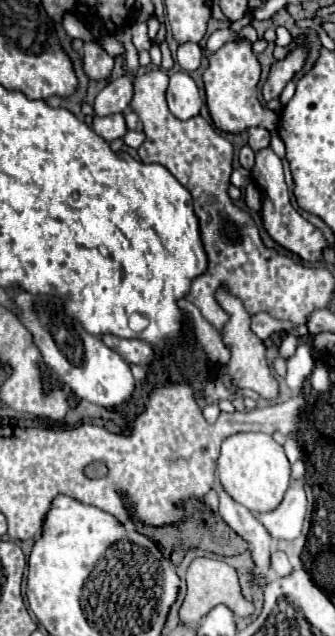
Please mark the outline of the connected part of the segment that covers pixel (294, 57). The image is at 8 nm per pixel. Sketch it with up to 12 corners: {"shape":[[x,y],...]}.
{"shape":[[298,47],[270,67],[262,87],[266,101],[280,97],[302,69],[306,49]]}

